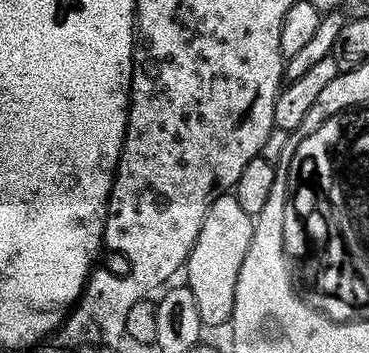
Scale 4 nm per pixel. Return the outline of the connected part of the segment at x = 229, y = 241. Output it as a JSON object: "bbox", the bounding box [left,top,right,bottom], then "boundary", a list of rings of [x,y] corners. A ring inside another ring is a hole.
{"bbox":[184,192,254,326],"boundary":[[[233,192],[220,194],[208,207],[204,223],[200,223],[200,235],[196,235],[196,243],[184,266],[184,283],[192,291],[192,299],[196,299],[196,311],[203,326],[225,326],[229,322],[234,310],[240,263],[244,263],[244,255],[248,255],[253,230],[254,217],[240,207]]]}

